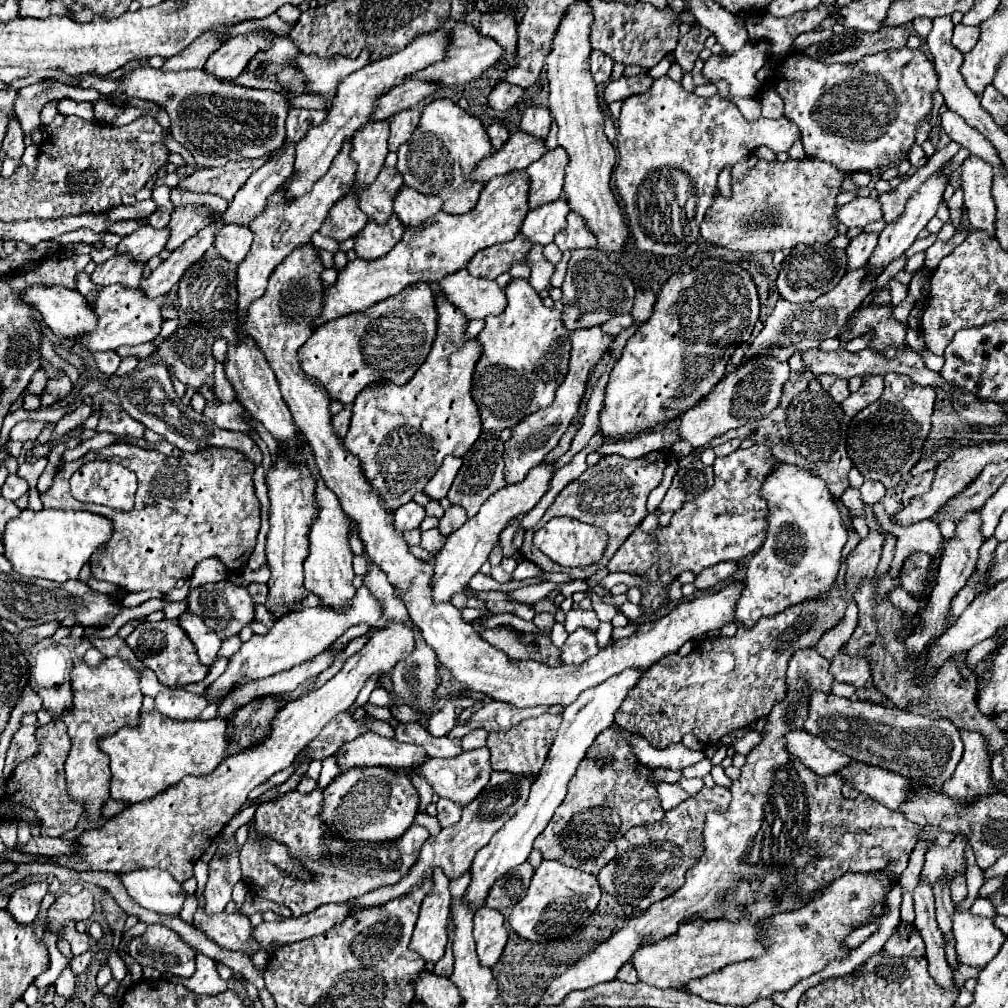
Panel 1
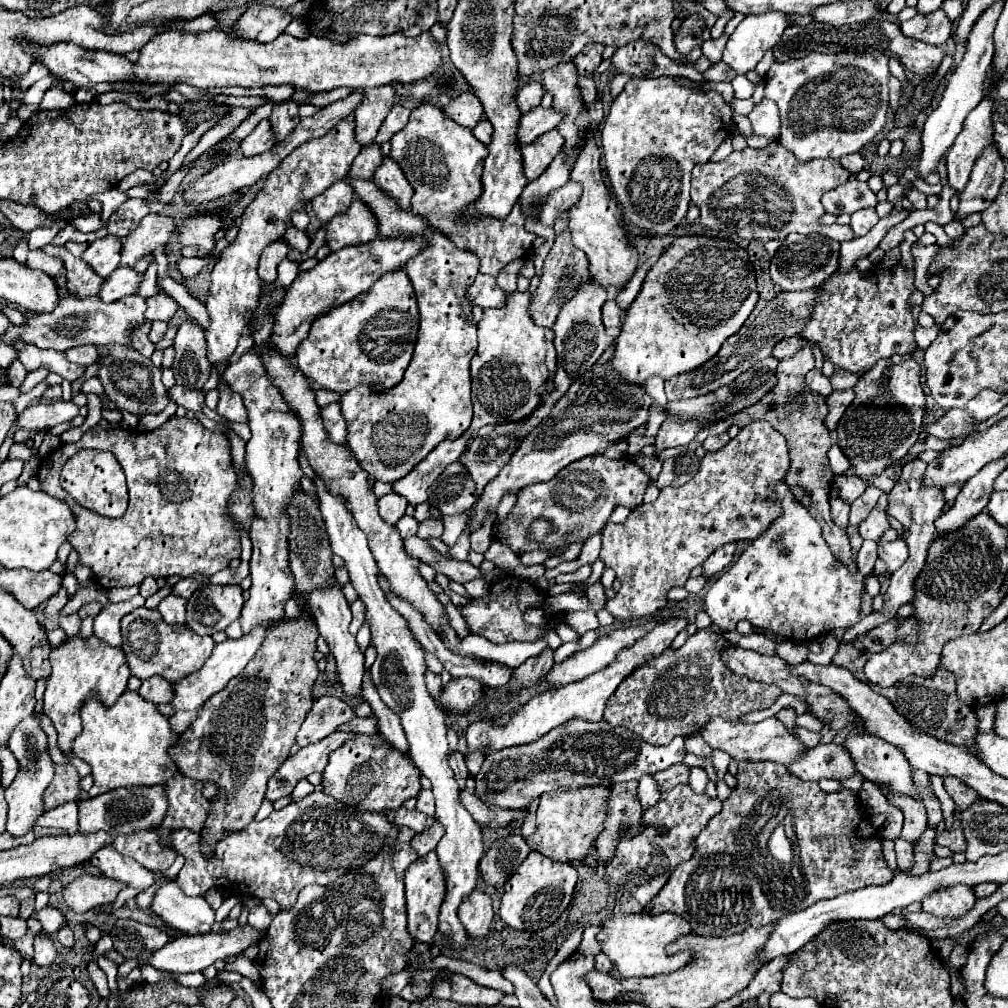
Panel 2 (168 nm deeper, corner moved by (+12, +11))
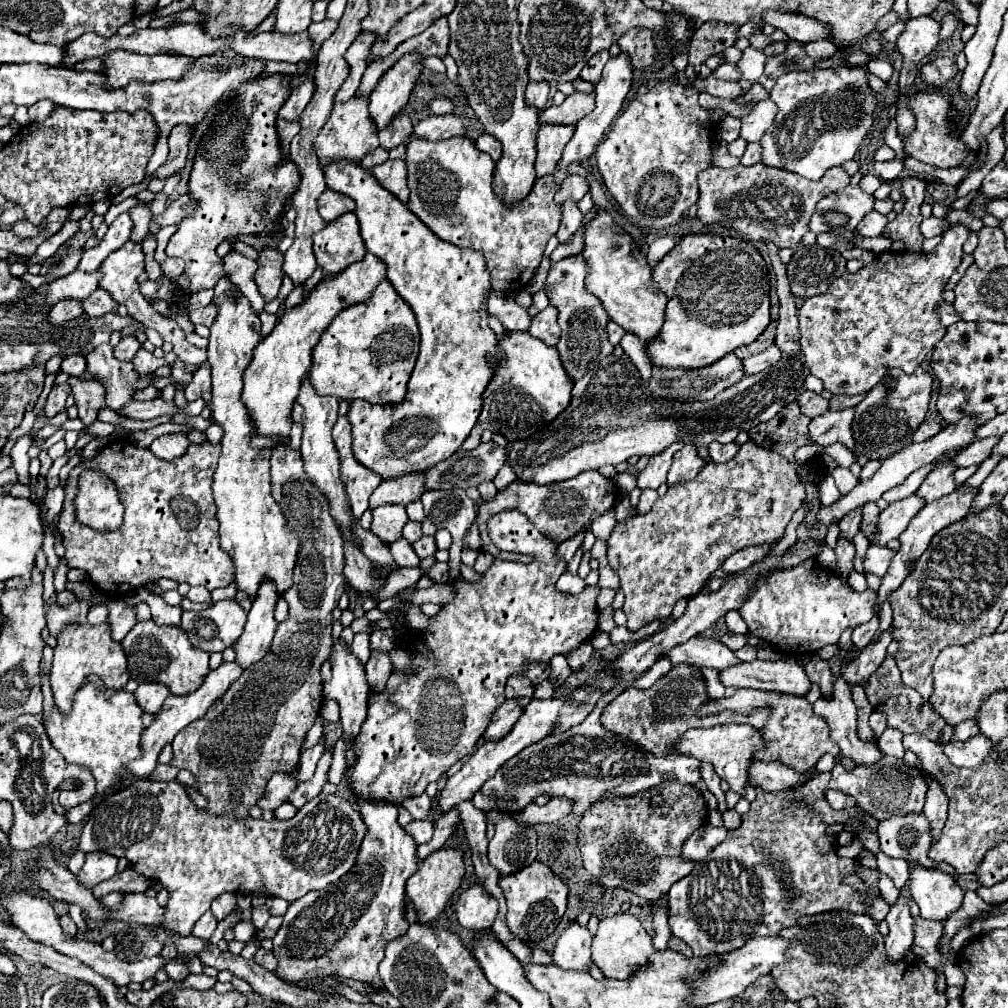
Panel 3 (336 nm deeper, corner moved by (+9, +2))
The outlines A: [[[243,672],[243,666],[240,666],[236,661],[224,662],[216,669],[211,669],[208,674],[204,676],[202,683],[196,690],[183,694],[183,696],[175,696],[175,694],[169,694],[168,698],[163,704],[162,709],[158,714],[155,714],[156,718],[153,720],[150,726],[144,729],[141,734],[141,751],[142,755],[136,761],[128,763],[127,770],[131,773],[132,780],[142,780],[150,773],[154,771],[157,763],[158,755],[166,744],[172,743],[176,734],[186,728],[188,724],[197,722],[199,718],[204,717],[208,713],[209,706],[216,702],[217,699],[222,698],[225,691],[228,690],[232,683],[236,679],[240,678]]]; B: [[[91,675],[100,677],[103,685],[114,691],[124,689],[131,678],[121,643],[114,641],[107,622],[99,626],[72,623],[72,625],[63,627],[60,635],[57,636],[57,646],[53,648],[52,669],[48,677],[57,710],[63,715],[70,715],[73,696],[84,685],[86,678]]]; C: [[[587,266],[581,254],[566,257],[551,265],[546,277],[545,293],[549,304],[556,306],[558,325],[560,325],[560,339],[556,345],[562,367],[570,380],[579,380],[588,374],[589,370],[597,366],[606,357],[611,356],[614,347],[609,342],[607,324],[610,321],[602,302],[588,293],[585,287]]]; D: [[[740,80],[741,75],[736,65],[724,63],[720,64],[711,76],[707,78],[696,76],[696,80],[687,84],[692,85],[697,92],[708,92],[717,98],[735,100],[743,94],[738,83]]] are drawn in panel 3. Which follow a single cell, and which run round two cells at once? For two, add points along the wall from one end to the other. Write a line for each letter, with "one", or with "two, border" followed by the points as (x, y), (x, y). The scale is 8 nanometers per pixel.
A: one
B: one
C: one
D: two, border (711, 75), (724, 80), (737, 81)

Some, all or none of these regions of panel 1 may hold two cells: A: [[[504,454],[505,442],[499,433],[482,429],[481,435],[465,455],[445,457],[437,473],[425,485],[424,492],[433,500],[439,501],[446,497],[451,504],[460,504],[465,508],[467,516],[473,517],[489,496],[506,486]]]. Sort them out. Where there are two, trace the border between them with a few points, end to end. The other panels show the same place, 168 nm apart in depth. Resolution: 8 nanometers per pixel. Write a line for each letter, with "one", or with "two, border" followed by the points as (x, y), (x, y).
A: two, border (462, 457), (460, 468), (456, 472), (446, 497)

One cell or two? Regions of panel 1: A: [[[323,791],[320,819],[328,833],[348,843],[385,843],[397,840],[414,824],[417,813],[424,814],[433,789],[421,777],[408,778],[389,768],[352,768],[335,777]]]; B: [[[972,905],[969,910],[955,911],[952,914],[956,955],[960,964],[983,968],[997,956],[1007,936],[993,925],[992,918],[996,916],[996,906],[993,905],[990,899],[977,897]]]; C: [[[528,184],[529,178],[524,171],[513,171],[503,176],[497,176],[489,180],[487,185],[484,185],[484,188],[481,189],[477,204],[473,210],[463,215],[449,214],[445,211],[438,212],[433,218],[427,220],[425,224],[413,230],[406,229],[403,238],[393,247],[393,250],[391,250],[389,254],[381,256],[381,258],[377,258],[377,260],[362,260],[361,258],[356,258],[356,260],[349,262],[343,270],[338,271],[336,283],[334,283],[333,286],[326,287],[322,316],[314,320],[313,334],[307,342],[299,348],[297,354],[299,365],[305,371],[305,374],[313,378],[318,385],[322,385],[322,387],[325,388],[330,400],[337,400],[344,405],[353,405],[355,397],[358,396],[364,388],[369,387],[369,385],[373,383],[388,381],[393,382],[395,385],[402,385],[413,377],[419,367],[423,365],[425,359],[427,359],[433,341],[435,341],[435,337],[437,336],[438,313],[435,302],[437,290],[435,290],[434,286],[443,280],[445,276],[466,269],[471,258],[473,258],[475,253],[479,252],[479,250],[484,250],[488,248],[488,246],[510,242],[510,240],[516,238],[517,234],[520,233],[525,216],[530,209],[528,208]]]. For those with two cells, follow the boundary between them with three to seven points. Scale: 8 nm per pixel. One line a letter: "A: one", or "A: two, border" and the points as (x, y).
A: two, border (412, 779), (411, 783), (417, 792), (419, 800), (417, 805), (418, 812)
B: two, border (968, 911), (974, 915), (991, 919)
C: two, border (433, 286), (426, 281), (413, 282), (364, 310), (351, 311), (314, 327)

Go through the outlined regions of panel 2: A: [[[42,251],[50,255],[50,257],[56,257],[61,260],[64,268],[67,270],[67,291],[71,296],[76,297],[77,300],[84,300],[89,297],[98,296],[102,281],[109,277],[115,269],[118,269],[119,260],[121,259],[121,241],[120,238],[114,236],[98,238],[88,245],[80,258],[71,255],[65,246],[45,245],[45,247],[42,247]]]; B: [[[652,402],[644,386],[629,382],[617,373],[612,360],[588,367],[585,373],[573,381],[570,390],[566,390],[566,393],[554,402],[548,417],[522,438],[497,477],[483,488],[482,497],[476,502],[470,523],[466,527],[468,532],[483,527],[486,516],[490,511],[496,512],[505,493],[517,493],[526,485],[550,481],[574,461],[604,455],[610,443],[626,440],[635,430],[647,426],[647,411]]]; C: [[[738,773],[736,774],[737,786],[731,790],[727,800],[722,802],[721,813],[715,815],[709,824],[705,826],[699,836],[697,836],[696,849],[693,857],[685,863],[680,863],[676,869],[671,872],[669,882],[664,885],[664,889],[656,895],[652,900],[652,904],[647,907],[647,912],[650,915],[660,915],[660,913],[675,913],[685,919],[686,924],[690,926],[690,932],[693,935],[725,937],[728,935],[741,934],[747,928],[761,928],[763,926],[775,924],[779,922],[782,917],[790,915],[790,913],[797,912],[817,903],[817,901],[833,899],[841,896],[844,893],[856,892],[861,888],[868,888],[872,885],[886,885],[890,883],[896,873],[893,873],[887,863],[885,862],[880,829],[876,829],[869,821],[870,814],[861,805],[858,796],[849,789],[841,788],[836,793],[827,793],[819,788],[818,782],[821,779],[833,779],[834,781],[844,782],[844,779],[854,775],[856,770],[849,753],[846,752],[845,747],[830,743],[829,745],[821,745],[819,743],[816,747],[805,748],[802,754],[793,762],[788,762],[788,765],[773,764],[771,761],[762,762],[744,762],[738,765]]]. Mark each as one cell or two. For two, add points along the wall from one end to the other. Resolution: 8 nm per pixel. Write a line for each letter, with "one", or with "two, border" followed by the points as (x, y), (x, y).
A: two, border (80, 257), (91, 269), (103, 279)
B: one
C: two, border (786, 766), (785, 768), (799, 779), (817, 782)

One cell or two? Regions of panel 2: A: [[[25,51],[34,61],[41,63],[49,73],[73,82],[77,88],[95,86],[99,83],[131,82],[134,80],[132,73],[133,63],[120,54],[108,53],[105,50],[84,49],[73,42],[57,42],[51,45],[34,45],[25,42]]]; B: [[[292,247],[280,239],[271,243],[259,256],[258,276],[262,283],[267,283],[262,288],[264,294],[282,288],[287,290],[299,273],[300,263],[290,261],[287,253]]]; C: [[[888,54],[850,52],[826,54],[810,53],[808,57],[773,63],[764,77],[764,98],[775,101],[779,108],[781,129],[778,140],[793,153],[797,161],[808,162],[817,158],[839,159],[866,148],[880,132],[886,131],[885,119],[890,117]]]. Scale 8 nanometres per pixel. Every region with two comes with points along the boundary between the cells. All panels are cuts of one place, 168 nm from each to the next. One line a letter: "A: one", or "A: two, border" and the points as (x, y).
A: one
B: two, border (286, 258), (276, 267), (276, 277), (268, 284)
C: one

